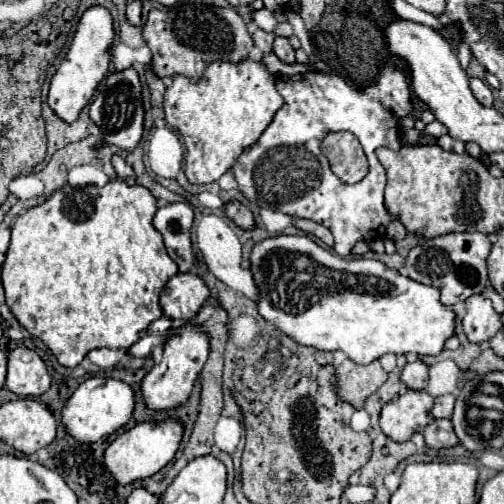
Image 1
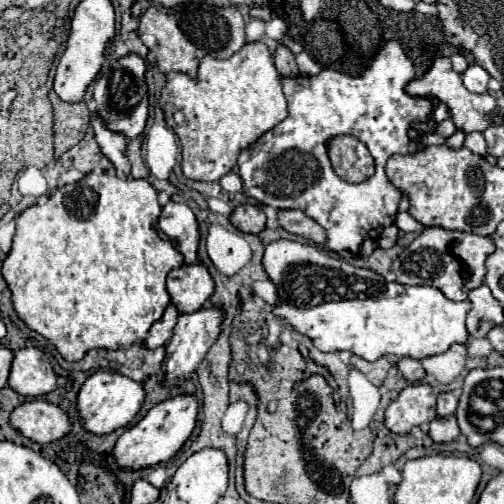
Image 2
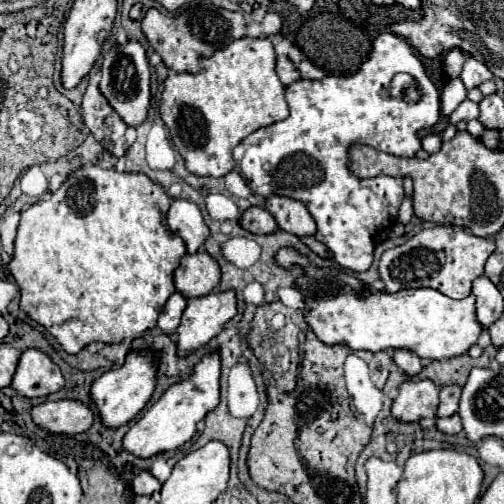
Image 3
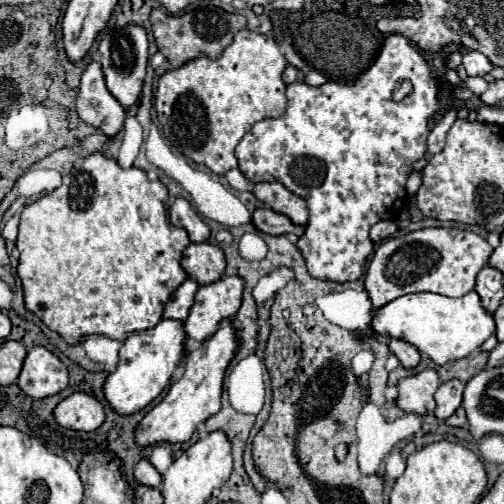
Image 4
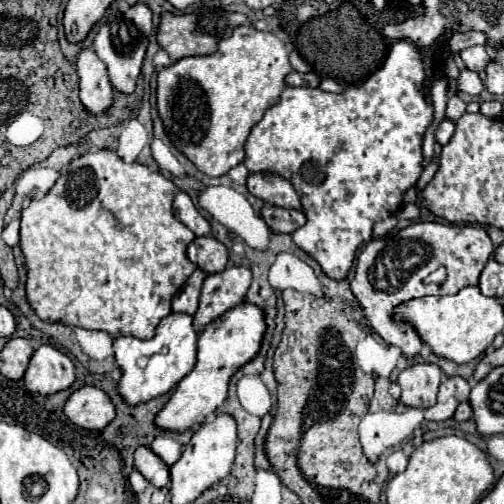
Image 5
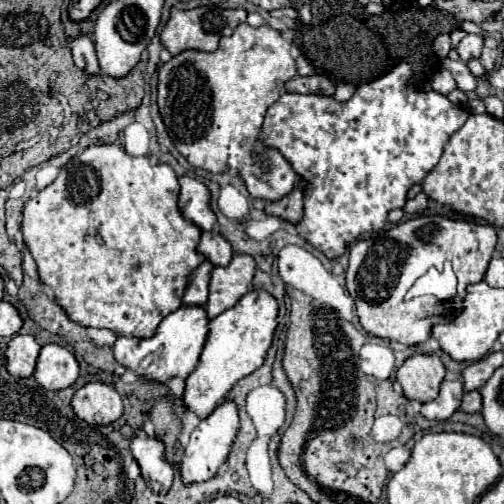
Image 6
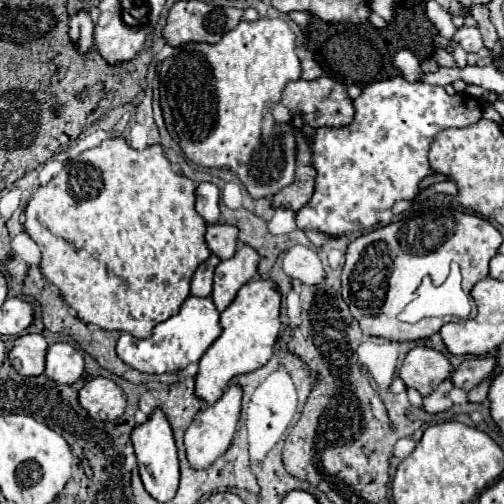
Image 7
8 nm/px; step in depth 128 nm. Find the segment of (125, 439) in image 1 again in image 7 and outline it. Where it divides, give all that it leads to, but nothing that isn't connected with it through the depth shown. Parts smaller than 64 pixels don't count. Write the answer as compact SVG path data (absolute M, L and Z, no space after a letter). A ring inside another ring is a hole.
M268 278L250 280L240 288L234 302L220 314L222 334L206 350L198 362L194 394L206 404L214 404L232 378L262 368L272 356L272 348L280 332L280 292Z

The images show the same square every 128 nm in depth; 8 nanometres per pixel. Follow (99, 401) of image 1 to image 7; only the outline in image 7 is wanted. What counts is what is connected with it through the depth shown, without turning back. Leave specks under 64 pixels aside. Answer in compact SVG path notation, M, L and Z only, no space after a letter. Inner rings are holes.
M190 296L184 300L180 312L170 316L168 320L160 322L150 338L134 338L130 334L122 334L116 344L118 358L128 364L130 368L144 372L144 374L164 374L164 372L178 372L184 370L188 364L198 362L202 354L210 348L210 344L220 336L220 312L216 310L210 298L196 298Z

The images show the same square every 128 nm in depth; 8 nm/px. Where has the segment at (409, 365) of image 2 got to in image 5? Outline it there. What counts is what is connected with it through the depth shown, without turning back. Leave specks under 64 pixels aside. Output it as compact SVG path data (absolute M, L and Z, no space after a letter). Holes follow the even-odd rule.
M440 222L412 224L396 234L386 234L382 240L370 240L358 254L356 274L350 284L376 334L382 336L388 344L398 346L406 358L418 356L422 348L420 336L412 326L394 322L392 310L410 298L426 294L456 294L460 288L476 286L484 264L490 260L488 240L490 236L486 230L478 226L456 226ZM440 266L446 268L446 288L424 288L424 278Z

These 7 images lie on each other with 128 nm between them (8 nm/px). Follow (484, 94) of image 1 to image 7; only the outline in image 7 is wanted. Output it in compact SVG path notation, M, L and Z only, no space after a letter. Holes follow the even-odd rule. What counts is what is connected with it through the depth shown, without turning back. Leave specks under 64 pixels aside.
M464 26L464 28L456 30L454 40L456 40L466 52L480 52L480 50L484 48L482 36L480 36L478 28L468 28L468 26Z

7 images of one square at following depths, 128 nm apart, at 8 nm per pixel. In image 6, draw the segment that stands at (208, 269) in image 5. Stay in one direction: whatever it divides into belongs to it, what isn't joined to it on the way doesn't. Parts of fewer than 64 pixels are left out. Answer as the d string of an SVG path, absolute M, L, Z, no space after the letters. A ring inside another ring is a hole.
M204 232L196 250L208 258L212 266L226 266L232 260L232 246L218 232Z

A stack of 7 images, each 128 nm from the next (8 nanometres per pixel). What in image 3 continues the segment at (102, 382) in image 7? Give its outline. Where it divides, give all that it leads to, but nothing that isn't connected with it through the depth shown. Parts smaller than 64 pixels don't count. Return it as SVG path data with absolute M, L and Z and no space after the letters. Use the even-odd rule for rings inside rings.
M78 400L44 402L30 410L32 422L54 434L80 434L92 426L92 410Z

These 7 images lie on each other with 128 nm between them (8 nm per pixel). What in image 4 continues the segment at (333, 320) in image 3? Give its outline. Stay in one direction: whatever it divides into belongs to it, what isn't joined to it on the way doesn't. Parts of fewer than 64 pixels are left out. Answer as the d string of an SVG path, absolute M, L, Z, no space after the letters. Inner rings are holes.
M418 292L400 296L378 310L372 310L370 330L386 338L400 338L428 354L432 362L446 364L468 356L472 350L478 350L494 334L496 326L494 318L480 306L480 296L476 292L468 292L462 298Z

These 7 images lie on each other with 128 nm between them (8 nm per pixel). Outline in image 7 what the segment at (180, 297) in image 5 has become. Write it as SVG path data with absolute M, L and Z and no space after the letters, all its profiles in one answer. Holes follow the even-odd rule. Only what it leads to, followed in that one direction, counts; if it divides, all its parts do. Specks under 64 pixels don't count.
M210 256L206 262L202 262L190 282L190 296L210 296L212 294L212 276L214 276L214 268L218 266L218 258Z

